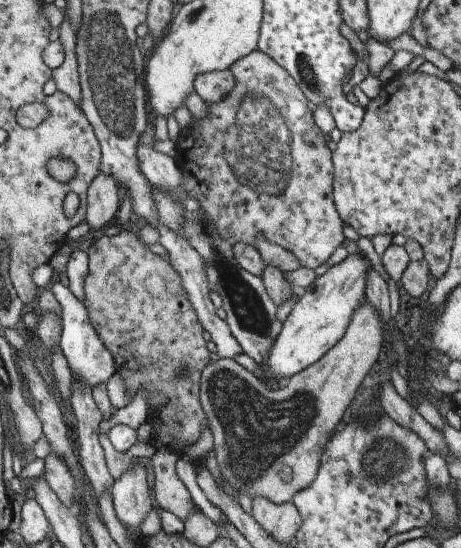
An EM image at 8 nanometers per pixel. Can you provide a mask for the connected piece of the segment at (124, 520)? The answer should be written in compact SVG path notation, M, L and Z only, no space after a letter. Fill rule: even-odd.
M139 461L133 462L133 467L115 480L111 491L117 518L125 531L140 531L140 524L154 510L147 467Z

